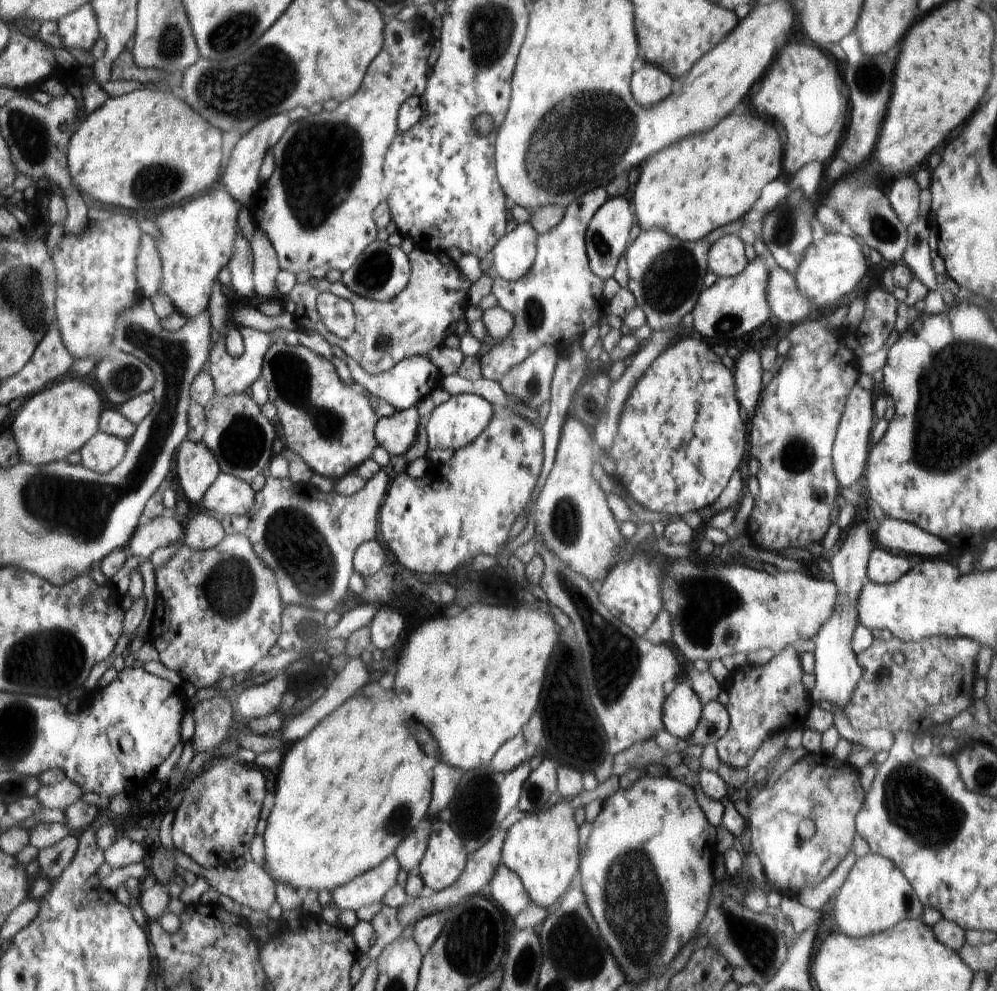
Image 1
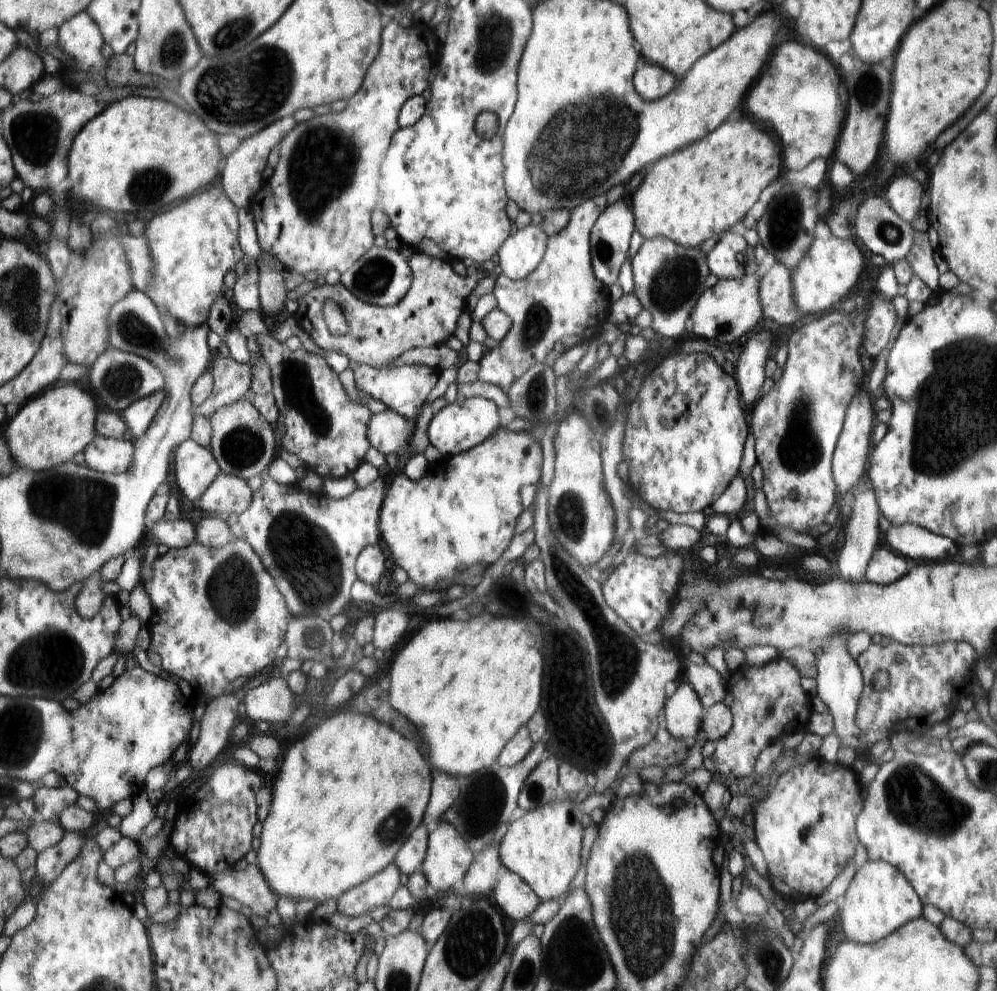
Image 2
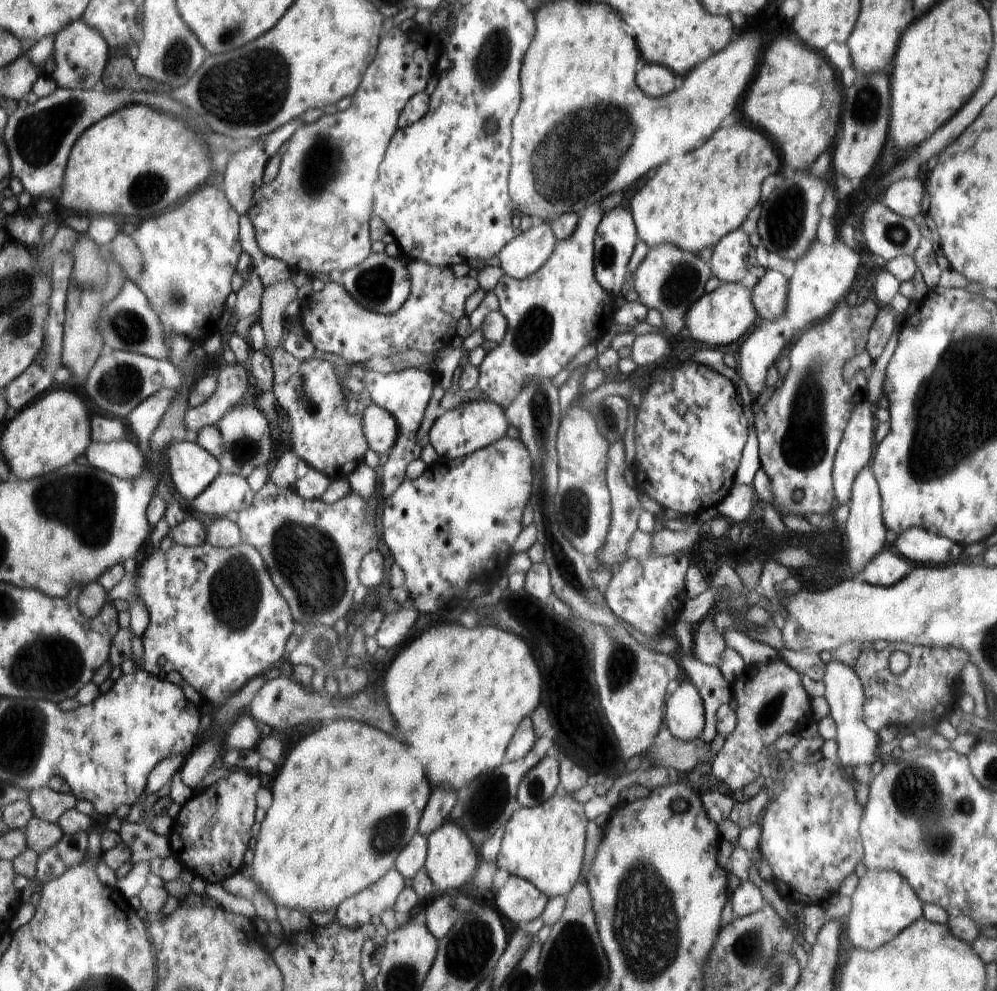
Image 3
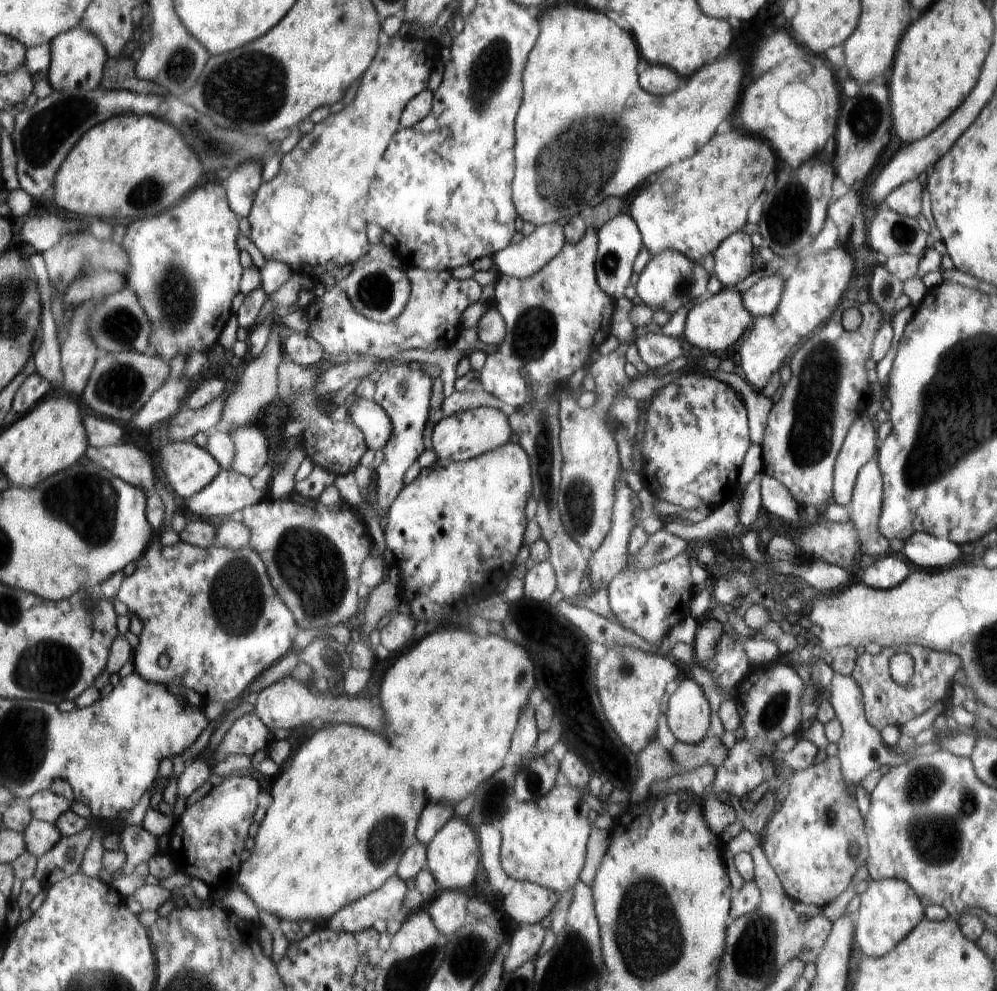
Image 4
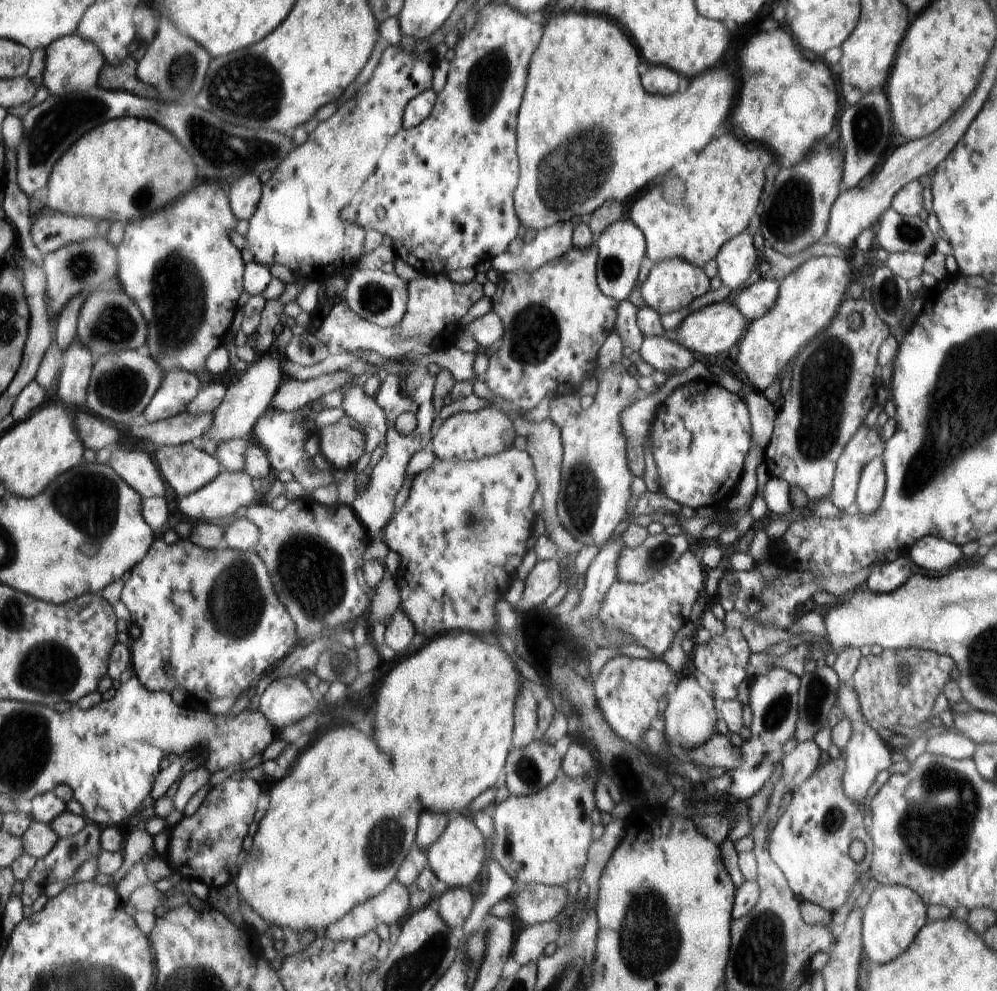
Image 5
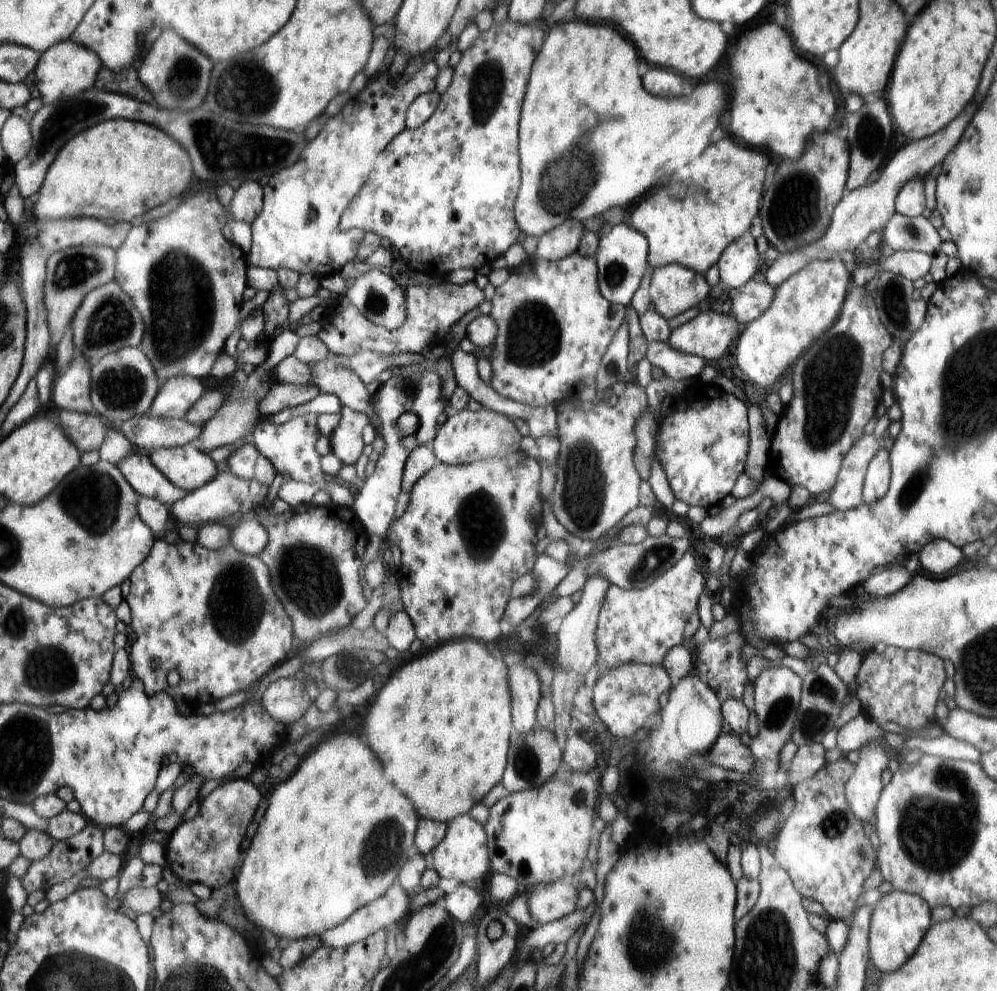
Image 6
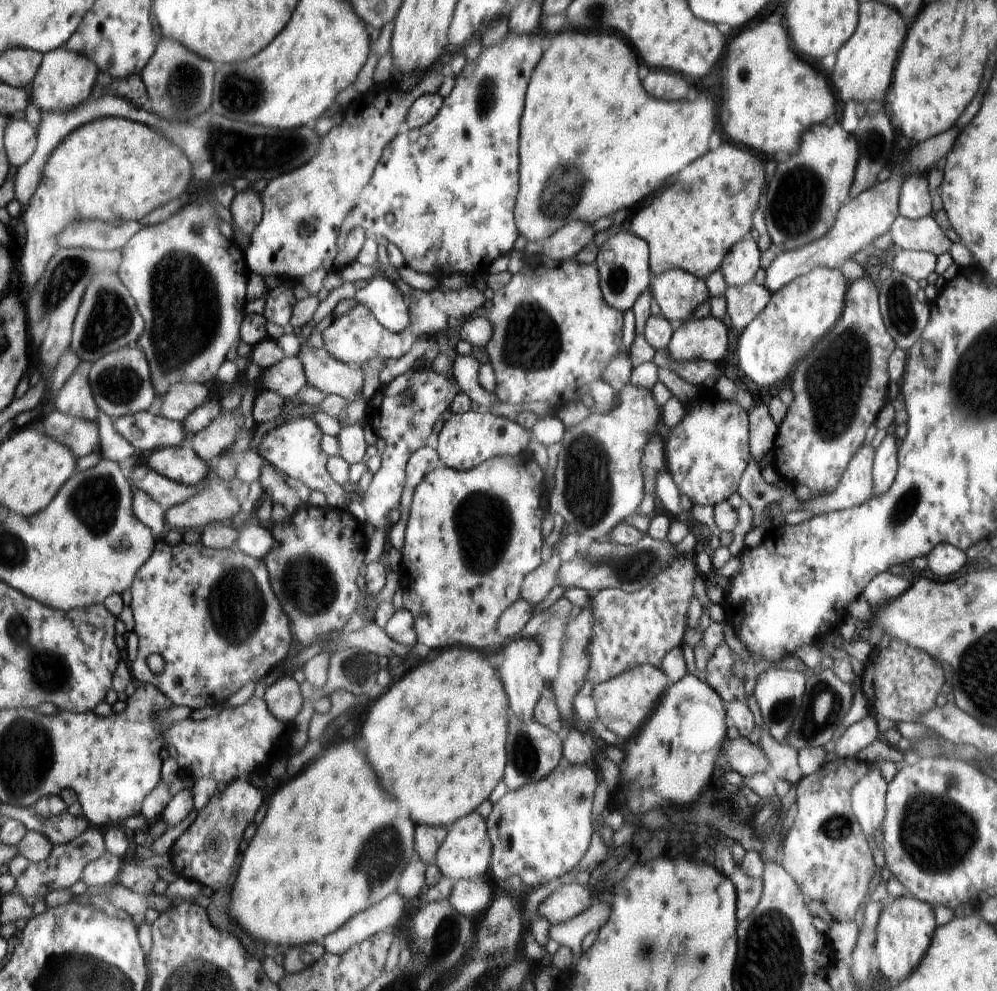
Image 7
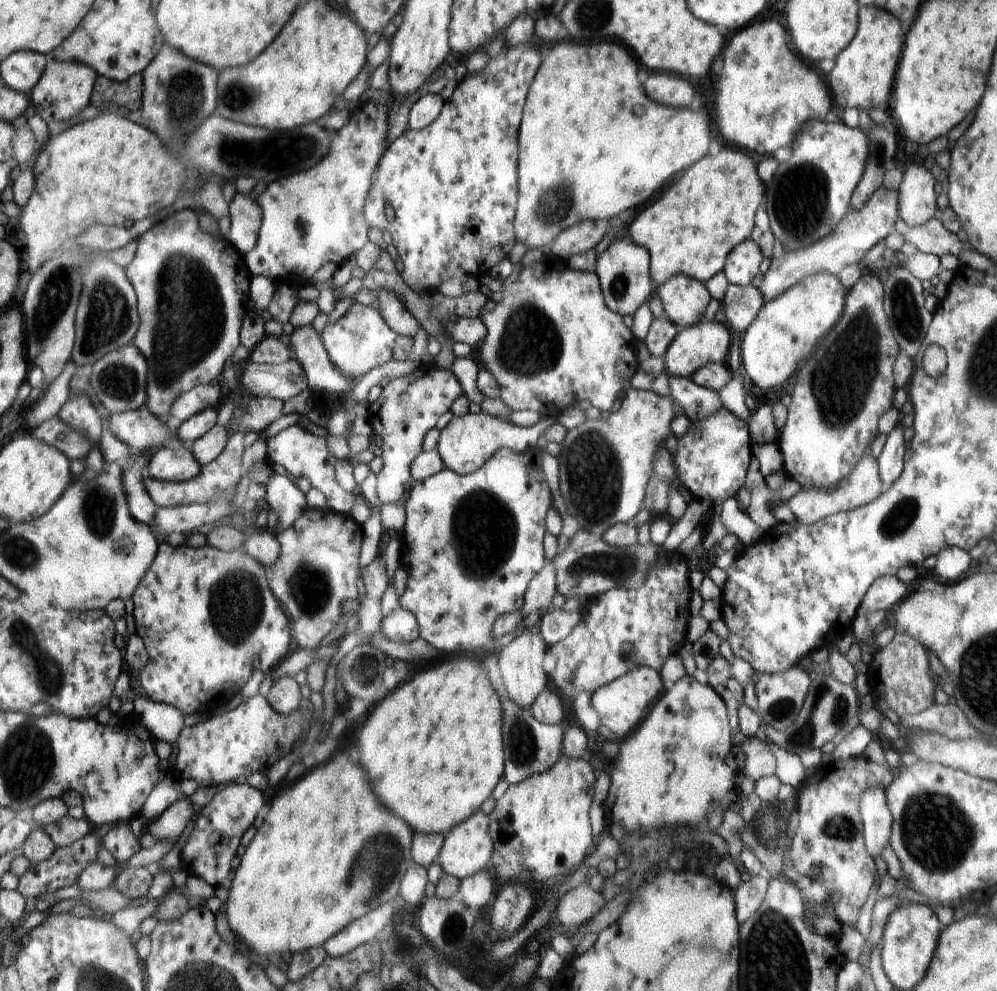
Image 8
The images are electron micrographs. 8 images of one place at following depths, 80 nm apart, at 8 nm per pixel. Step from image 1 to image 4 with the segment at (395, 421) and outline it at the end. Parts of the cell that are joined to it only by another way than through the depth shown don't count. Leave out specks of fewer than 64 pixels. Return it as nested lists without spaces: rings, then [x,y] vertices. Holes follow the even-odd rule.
[[[355,396],[348,408],[348,420],[352,421],[366,437],[370,450],[384,450],[392,438],[392,419],[378,403]]]

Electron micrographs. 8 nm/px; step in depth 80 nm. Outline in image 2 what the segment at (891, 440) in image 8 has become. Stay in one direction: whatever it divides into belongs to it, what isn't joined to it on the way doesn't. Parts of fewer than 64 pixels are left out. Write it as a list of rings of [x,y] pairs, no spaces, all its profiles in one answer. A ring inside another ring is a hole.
[[[866,475],[857,484],[854,501],[850,504],[852,507],[850,518],[847,518],[843,525],[846,536],[844,536],[844,545],[838,556],[837,569],[839,576],[840,579],[846,580],[846,582],[860,582],[864,580],[864,574],[866,574],[868,564],[872,559],[872,554],[881,547],[883,540],[879,526],[880,510],[878,510],[876,494],[874,494],[870,482],[867,481]]]

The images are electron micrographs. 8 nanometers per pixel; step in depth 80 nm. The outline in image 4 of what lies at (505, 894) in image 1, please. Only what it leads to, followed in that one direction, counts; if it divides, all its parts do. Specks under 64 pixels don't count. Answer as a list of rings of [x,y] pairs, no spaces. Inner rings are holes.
[[[512,881],[510,892],[502,897],[503,902],[499,907],[521,926],[533,925],[542,922],[550,914],[558,899],[559,895],[545,886],[530,881]]]

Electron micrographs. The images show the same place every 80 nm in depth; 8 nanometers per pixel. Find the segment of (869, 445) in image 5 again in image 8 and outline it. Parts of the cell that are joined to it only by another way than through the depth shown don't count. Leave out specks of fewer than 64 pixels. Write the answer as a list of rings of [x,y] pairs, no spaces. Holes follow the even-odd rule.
[[[863,456],[854,470],[838,484],[830,490],[811,490],[810,492],[801,490],[792,498],[788,498],[787,505],[795,516],[797,522],[805,525],[813,525],[820,519],[825,519],[827,516],[854,510],[858,507],[868,504],[876,500],[883,492],[883,482],[880,478],[877,460],[871,456]],[[806,497],[810,497],[810,504],[806,504]]]

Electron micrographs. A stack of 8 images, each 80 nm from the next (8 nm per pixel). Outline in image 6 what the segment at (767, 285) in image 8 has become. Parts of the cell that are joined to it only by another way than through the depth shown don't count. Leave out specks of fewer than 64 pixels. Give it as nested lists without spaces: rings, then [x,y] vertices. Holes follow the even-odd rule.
[[[968,106],[962,114],[958,114],[950,124],[946,124],[942,130],[928,136],[924,139],[910,141],[910,144],[900,149],[900,152],[890,159],[888,166],[884,170],[880,170],[880,178],[872,184],[856,188],[845,192],[840,198],[840,202],[834,206],[831,222],[827,232],[820,238],[820,241],[814,244],[808,244],[806,248],[798,252],[788,252],[782,254],[780,258],[772,263],[766,264],[766,279],[770,286],[778,287],[784,280],[788,280],[790,276],[800,272],[804,266],[814,262],[814,260],[830,260],[830,258],[839,259],[840,252],[853,252],[857,248],[865,248],[867,241],[873,234],[881,234],[884,226],[888,224],[890,216],[897,212],[895,210],[895,199],[898,192],[904,184],[910,180],[926,179],[927,175],[937,165],[942,164],[946,156],[960,142],[966,124],[970,122],[972,116],[972,106]]]

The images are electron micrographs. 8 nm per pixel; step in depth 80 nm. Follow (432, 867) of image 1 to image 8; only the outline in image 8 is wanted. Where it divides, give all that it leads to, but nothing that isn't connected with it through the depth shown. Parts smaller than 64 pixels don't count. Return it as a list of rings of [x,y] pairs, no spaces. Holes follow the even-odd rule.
[[[478,811],[470,817],[470,822],[456,826],[444,837],[438,861],[446,874],[461,880],[488,866],[493,858],[489,826],[489,815]]]

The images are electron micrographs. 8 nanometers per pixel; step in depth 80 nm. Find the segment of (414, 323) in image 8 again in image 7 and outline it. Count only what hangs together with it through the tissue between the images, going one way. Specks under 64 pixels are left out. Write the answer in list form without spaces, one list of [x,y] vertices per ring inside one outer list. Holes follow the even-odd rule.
[[[382,277],[372,278],[362,290],[356,291],[355,299],[359,304],[363,304],[366,308],[369,308],[383,327],[394,333],[402,332],[411,323],[411,314],[409,313],[408,304],[403,294],[388,279]]]

